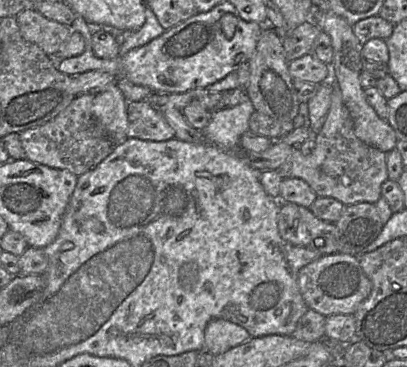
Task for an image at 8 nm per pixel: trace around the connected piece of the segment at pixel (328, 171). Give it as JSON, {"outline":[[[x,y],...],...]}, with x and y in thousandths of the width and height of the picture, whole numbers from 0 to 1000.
{"outline":[[[821,229],[801,327],[771,379],[776,398],[759,422],[720,401],[720,414],[681,460],[693,485],[744,488],[781,537],[818,537],[848,561],[887,550],[921,556],[939,534],[939,501],[953,488],[948,417],[875,371],[865,319]]]}

